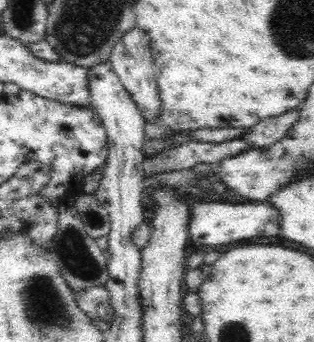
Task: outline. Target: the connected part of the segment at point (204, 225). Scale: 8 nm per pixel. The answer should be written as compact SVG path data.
M203 200L191 206L193 215L188 223L192 247L198 245L227 245L233 241L253 237L277 237L281 233L282 219L270 202L231 203L223 200Z

